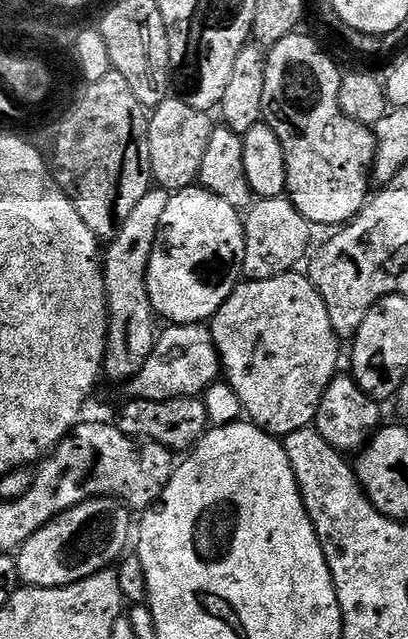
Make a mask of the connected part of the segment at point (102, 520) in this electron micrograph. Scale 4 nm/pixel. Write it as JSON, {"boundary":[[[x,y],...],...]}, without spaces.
{"boundary":[[[91,498],[57,516],[17,551],[19,577],[28,586],[57,588],[85,580],[114,567],[124,557],[123,549],[133,538],[133,517],[126,501],[118,498]]]}

